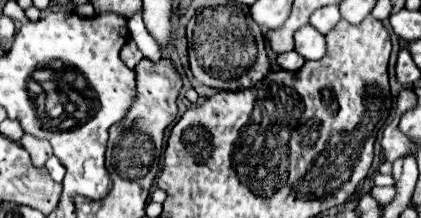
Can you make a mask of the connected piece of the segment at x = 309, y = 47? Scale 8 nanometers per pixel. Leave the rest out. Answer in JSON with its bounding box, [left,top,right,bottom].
[294,25,326,59]

